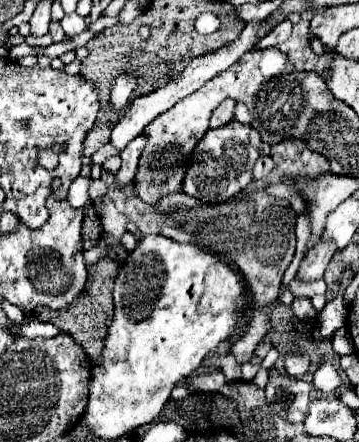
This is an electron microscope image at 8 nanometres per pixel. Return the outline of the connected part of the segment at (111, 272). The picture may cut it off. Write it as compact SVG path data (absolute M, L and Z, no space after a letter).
M103 257L97 261L97 265L91 267L93 271L107 271L107 281L105 277L99 277L99 273L91 273L91 281L87 281L87 285L91 285L91 309L83 309L83 313L77 311L51 311L51 309L35 309L33 317L45 323L53 323L55 327L59 327L61 331L69 333L91 359L97 359L101 355L103 349L103 339L107 335L107 321L113 317L113 281L119 275L121 269L121 261L117 257Z

